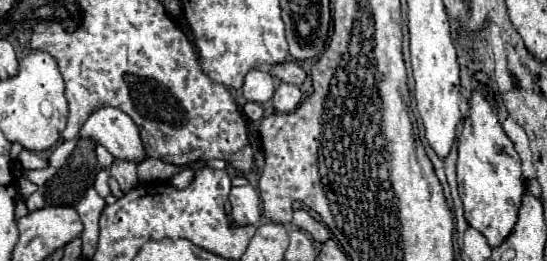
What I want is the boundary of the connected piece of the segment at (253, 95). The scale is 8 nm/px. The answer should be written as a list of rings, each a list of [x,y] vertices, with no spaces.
[[[264,69],[248,71],[248,75],[244,77],[242,95],[244,95],[246,101],[254,101],[254,103],[270,101],[272,95],[274,95],[274,79],[272,79],[272,75],[268,71],[264,71]]]

